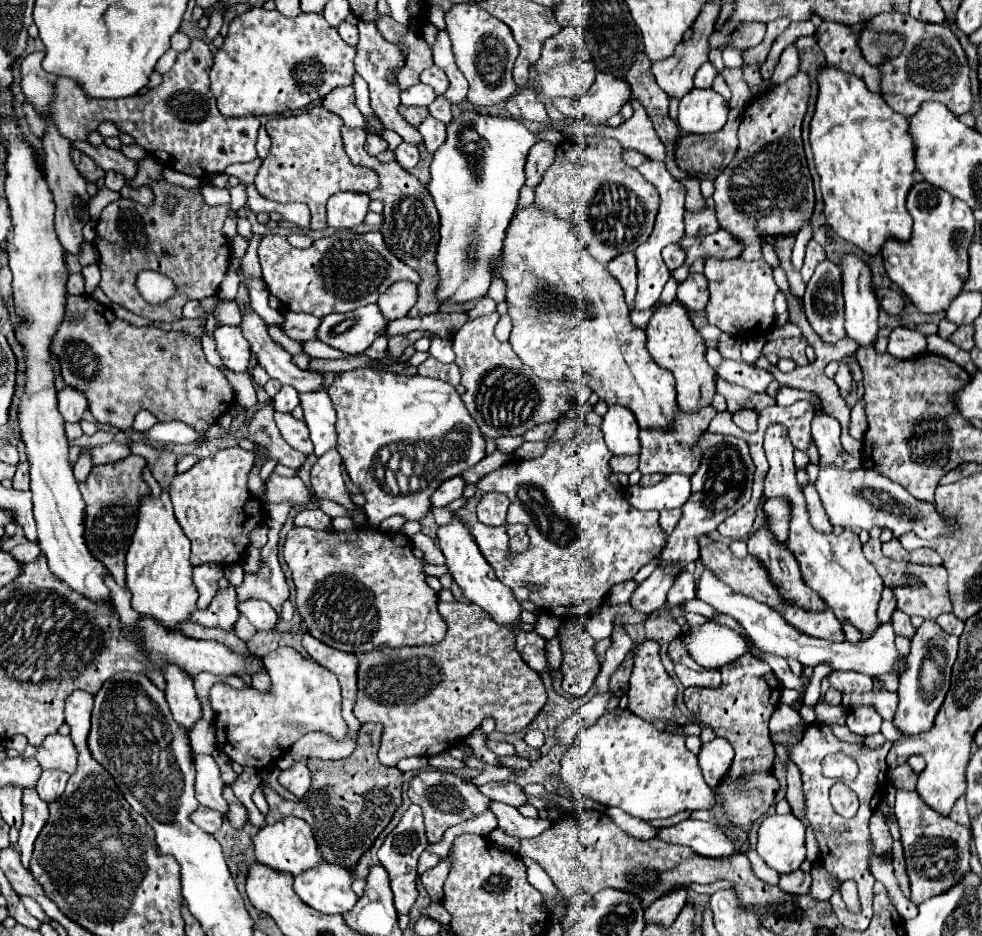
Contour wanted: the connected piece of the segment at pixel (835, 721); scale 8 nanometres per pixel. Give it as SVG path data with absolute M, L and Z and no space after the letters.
M820 701L816 707L816 721L818 723L824 723L824 725L844 725L844 715L846 715L846 709L842 705L828 705L826 701Z

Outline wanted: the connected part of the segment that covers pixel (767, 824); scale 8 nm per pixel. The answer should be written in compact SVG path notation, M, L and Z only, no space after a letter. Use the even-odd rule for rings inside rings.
M792 813L766 817L758 829L758 855L780 875L796 871L806 859L802 821Z

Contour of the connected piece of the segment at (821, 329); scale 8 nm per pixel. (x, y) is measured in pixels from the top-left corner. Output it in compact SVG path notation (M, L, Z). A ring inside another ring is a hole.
M830 259L816 265L816 271L806 285L804 311L822 341L836 343L838 339L844 339L842 269Z

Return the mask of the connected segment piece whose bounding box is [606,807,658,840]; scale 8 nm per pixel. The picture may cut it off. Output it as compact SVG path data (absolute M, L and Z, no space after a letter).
M608 807L606 813L628 835L643 840L650 840L657 836L657 828L652 827L649 823L640 821L640 819L636 819L636 817L632 817L632 815L628 815L628 813L624 813L624 811L620 811L618 807Z

